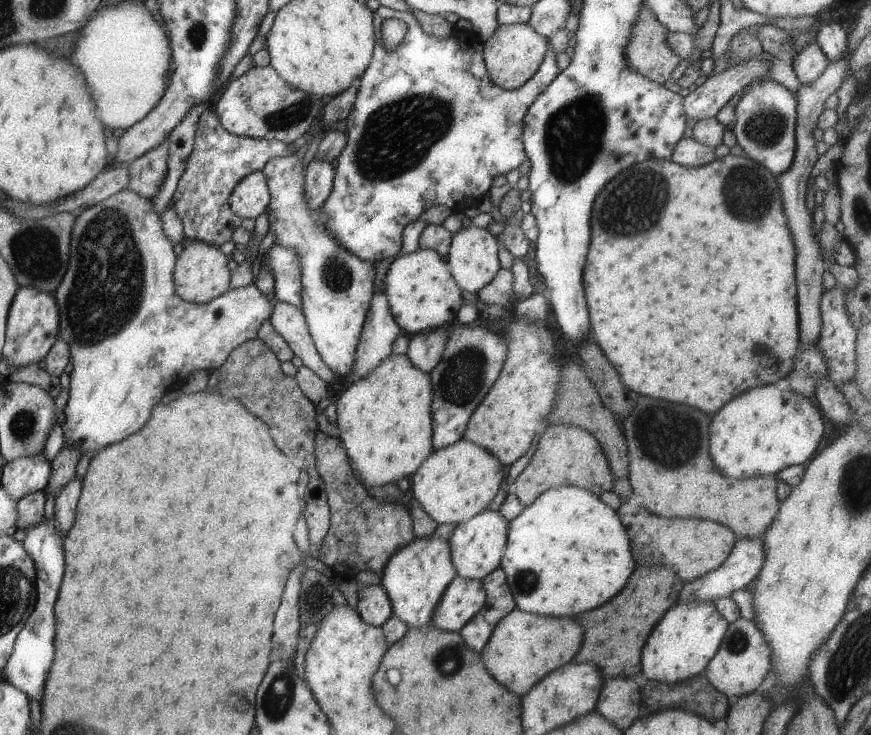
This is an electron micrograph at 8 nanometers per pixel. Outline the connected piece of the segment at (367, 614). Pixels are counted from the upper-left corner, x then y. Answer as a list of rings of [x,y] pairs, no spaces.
[[[368,585],[358,590],[355,609],[364,623],[380,626],[392,614],[392,606],[383,587]]]

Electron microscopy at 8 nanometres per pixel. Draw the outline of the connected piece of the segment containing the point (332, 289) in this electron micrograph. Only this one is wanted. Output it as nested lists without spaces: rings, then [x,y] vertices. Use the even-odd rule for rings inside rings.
[[[293,152],[286,157],[271,157],[265,162],[260,173],[266,180],[270,199],[264,212],[267,213],[268,230],[271,230],[275,236],[274,243],[280,247],[293,249],[298,254],[302,288],[302,309],[300,311],[303,313],[309,334],[321,360],[340,379],[346,376],[354,363],[354,352],[370,300],[374,294],[377,272],[370,262],[362,261],[352,252],[346,251],[327,231],[324,231],[318,221],[321,206],[319,209],[308,209],[303,194],[304,166],[301,164],[301,160]]]

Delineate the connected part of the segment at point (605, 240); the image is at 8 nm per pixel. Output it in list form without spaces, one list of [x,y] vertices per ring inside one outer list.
[[[728,153],[721,158],[715,158],[711,162],[698,167],[684,167],[675,164],[670,159],[647,159],[639,162],[639,164],[635,164],[635,166],[629,166],[629,168],[627,168],[627,170],[623,170],[623,172],[619,172],[617,176],[613,176],[613,178],[611,178],[611,180],[609,180],[603,188],[601,188],[601,192],[597,194],[597,198],[595,198],[595,202],[593,202],[593,210],[591,210],[590,217],[590,243],[588,244],[588,251],[582,274],[582,283],[590,324],[589,330],[593,340],[598,344],[600,351],[605,355],[608,362],[612,364],[612,367],[617,371],[621,382],[625,386],[629,386],[629,389],[633,392],[643,394],[643,396],[649,396],[649,398],[659,398],[659,400],[667,400],[667,402],[687,404],[687,406],[693,406],[693,408],[699,408],[699,410],[707,412],[707,414],[713,414],[713,412],[717,412],[717,410],[725,404],[725,402],[729,402],[731,398],[735,398],[737,394],[741,394],[741,392],[745,392],[745,390],[749,390],[749,388],[753,388],[755,386],[762,387],[770,385],[771,383],[780,384],[780,382],[789,374],[794,363],[794,358],[799,351],[798,308],[796,303],[795,276],[796,252],[793,239],[791,238],[789,229],[787,228],[776,176],[772,175],[765,167],[762,167],[759,163],[756,163],[745,154],[736,156]]]

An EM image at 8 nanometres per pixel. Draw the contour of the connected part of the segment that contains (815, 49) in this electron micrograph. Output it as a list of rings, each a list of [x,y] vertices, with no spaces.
[[[815,41],[806,44],[805,48],[800,48],[798,54],[794,56],[791,65],[795,76],[800,84],[810,83],[823,72],[824,66],[828,63],[828,58],[821,52]]]

